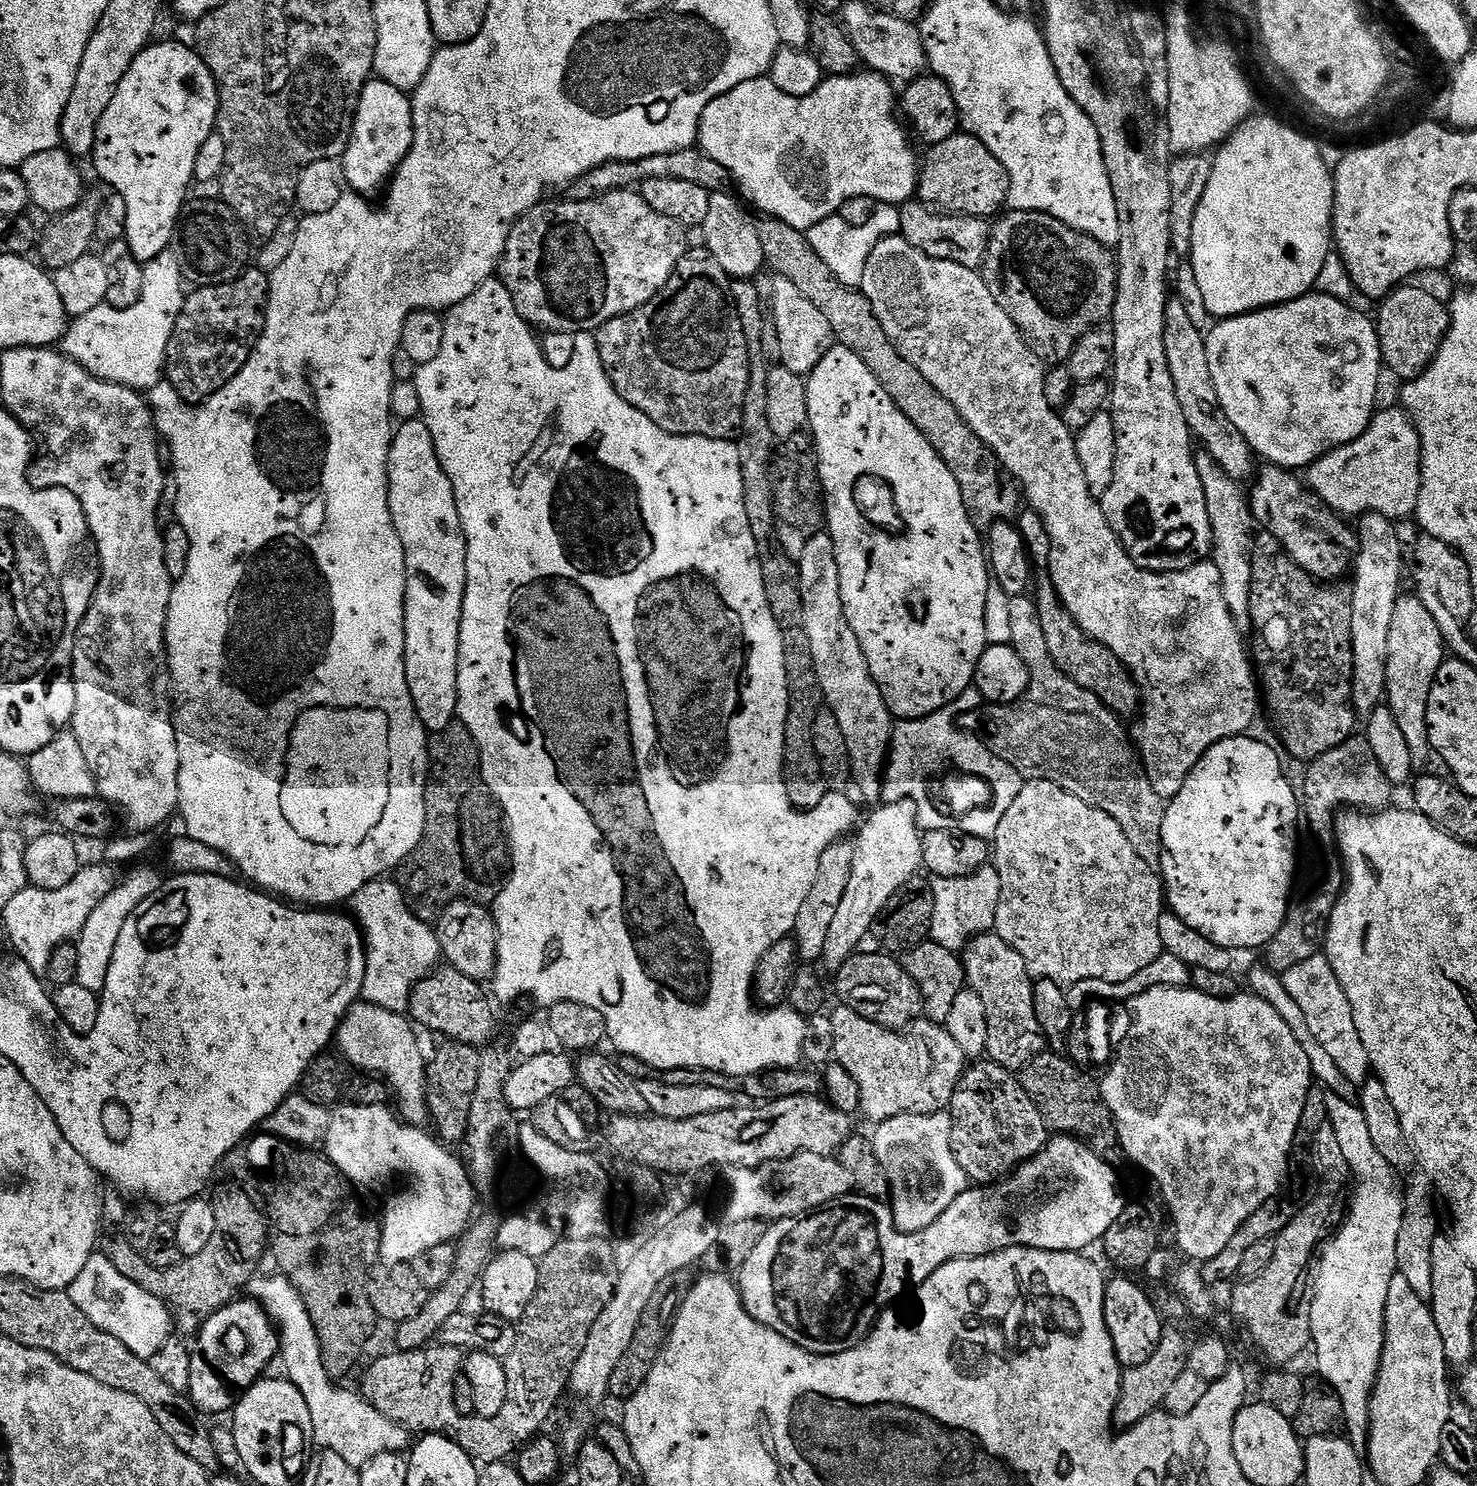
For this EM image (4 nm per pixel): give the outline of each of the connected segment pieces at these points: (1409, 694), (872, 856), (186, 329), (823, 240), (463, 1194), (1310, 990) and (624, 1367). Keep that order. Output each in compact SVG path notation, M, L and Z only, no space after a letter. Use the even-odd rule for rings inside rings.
M1401 594L1397 598L1394 614L1391 615L1390 634L1387 635L1387 653L1389 660L1386 662L1385 674L1386 706L1392 711L1398 727L1401 728L1402 738L1406 738L1406 746L1418 748L1418 760L1430 760L1428 699L1434 686L1434 678L1446 659L1446 649L1438 622L1434 622L1430 610L1426 610L1426 606L1422 606L1422 602L1414 594Z
M884 802L877 812L868 816L868 821L859 825L854 839L854 866L850 870L850 882L846 882L846 894L838 902L834 922L830 922L830 934L826 934L826 946L822 964L832 974L856 952L858 942L869 935L870 929L880 917L880 911L894 898L897 890L921 871L921 829L916 823L915 811L904 802ZM864 824L864 825L863 825ZM860 832L860 833L859 833Z
M252 266L237 280L197 287L187 293L178 322L170 334L166 361L167 383L174 386L185 404L195 406L209 400L246 366L264 329L269 279L269 273Z
M880 204L866 226L850 226L837 214L830 218L822 218L822 222L809 228L806 235L814 254L818 254L818 258L822 258L822 262L830 266L830 274L834 274L834 278L838 278L838 282L842 282L846 287L856 290L862 282L862 274L866 274L866 262L870 259L870 250L874 250L874 246L878 246L878 242L882 242L886 237L897 235L899 230L899 207Z
M341 1103L339 1106L333 1107L330 1112L330 1126L326 1130L322 1141L322 1148L325 1148L323 1148L323 1151L326 1153L329 1162L340 1171L340 1175L345 1181L353 1180L354 1183L361 1184L362 1187L369 1188L372 1192L377 1192L384 1199L384 1220L382 1219L380 1230L380 1260L387 1265L406 1264L418 1259L422 1254L426 1254L426 1250L430 1250L434 1246L442 1246L443 1244L459 1241L468 1225L474 1219L472 1211L476 1208L478 1190L472 1185L472 1177L469 1176L463 1159L457 1153L455 1156L452 1153L455 1151L449 1150L439 1139L433 1138L431 1135L429 1136L419 1127L405 1122L391 1107L383 1104L378 1106L354 1106L353 1104Z
M1317 954L1298 962L1298 966L1290 966L1290 970L1282 973L1282 979L1287 993L1303 1011L1311 1033L1330 1054L1331 1060L1350 1082L1363 1085L1370 1076L1368 1051L1366 1046L1362 1046L1362 1038L1358 1038L1358 1026L1354 1026L1350 998L1346 998L1346 990L1342 990L1342 985L1338 983L1327 956Z
M687 1269L680 1270L675 1274L666 1276L656 1287L656 1291L654 1291L648 1305L646 1305L646 1310L642 1314L628 1350L622 1360L618 1362L614 1374L612 1374L609 1395L613 1399L616 1397L620 1398L620 1401L626 1402L645 1384L650 1370L653 1369L654 1362L668 1342L668 1335L671 1332L671 1326L678 1311L678 1301L681 1299L682 1294L687 1293L692 1286L692 1279L690 1280L689 1275L691 1273Z

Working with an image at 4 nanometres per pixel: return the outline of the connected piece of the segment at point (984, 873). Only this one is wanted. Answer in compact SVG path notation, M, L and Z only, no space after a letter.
M984 865L966 878L932 876L929 888L934 894L934 915L929 937L936 944L958 952L970 939L989 933L995 927L998 894L1001 890L1001 879L995 865Z

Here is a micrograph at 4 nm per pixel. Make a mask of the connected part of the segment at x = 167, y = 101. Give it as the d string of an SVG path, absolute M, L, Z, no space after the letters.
M164 40L161 44L149 43L138 58L126 70L106 114L98 122L96 141L92 147L91 163L96 163L96 172L109 184L111 191L121 195L126 202L125 237L132 257L141 264L149 264L158 254L169 251L172 237L176 235L176 220L189 199L188 187L194 184L194 161L202 142L216 132L216 115L220 95L216 92L216 79L210 74L206 62L195 47L175 44Z

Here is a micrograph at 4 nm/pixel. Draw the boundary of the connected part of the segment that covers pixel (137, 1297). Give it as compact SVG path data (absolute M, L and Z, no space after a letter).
M93 1254L90 1262L82 1266L82 1274L74 1278L74 1282L66 1290L69 1298L98 1326L98 1330L106 1330L106 1334L114 1334L122 1346L134 1350L138 1358L151 1361L158 1350L170 1339L174 1332L174 1316L169 1305L163 1300L154 1298L142 1286L134 1286L130 1278L122 1278L118 1270L102 1254Z

